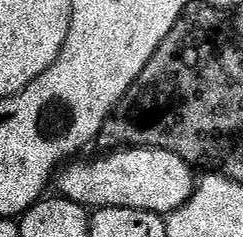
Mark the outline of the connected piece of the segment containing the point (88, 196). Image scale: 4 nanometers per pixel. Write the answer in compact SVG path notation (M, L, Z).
M128 146L123 150L125 152L112 152L97 160L77 159L69 163L55 177L54 188L56 184L60 191L57 193L63 199L89 210L133 208L143 212L171 214L181 211L187 205L184 203L192 196L193 165L178 158L178 154L161 148Z

